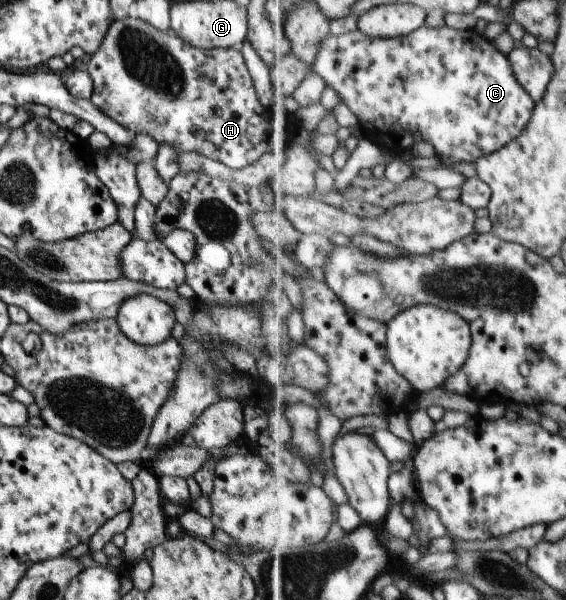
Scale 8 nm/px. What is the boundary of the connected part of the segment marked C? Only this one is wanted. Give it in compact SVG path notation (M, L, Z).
M427 26L420 28L417 32L406 37L396 39L382 39L367 36L363 31L348 32L339 36L328 36L319 49L317 60L313 66L314 71L320 74L329 87L334 88L344 102L359 118L361 126L366 126L374 132L378 132L380 136L386 134L388 140L392 140L392 134L397 134L398 141L401 138L407 138L407 144L412 140L422 140L431 143L437 150L438 156L442 157L443 165L451 167L456 163L474 163L479 159L489 155L494 155L496 152L502 151L508 144L523 136L526 128L533 121L535 112L537 111L537 102L528 93L525 86L521 84L517 78L513 62L504 52L501 52L493 42L488 40L484 34L474 28L473 30L456 30L446 26L442 29L429 28Z

